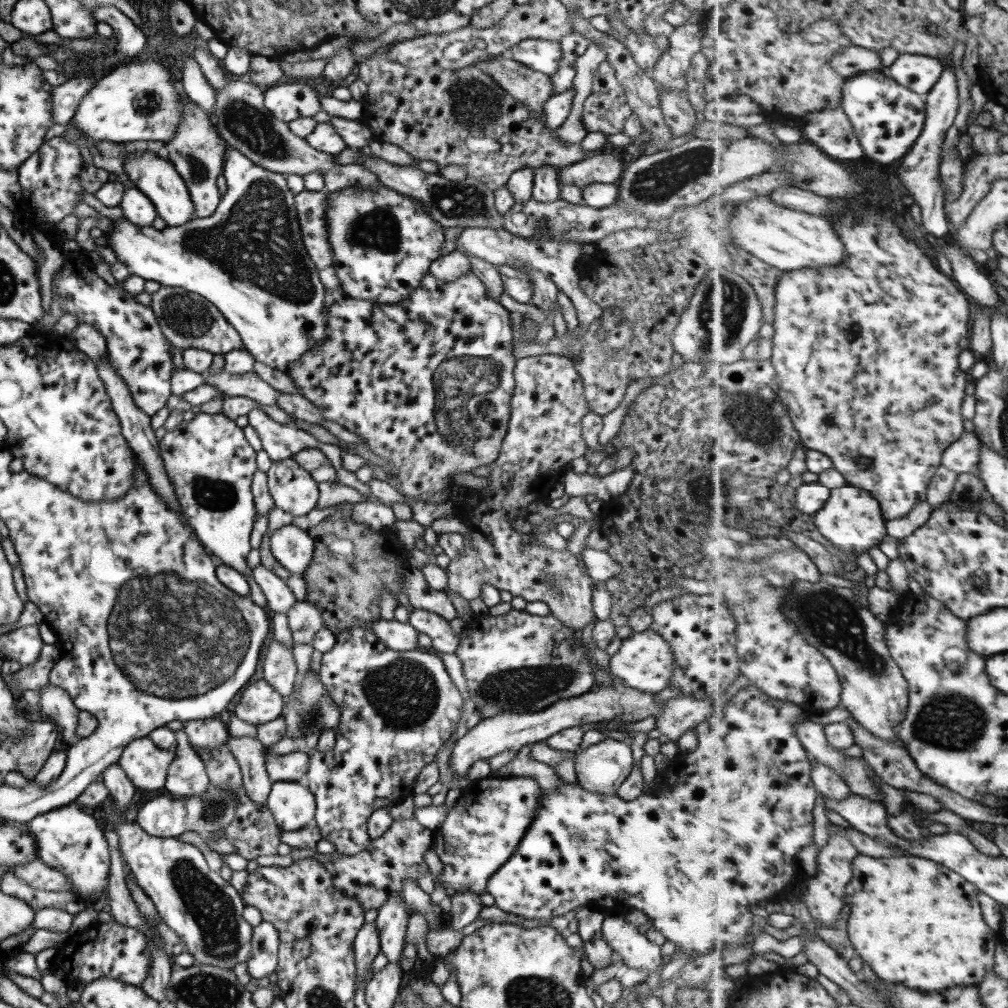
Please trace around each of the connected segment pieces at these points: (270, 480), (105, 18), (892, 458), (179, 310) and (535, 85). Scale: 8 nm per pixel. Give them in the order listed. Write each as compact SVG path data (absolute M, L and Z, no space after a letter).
M293 459L272 461L265 474L275 508L282 508L295 518L317 507L318 483Z
M102 5L92 12L97 22L106 22L113 28L118 45L117 54L124 54L132 60L140 60L140 54L144 52L147 41L141 29L114 6Z
M854 200L840 212L830 216L836 226L837 233L846 245L846 250L852 254L848 262L838 268L826 270L794 270L784 271L777 286L776 333L773 350L773 363L778 369L781 380L781 399L791 412L797 429L803 438L804 447L808 450L818 450L832 458L835 468L842 472L851 486L868 490L876 499L881 500L885 518L888 521L900 520L913 513L922 502L928 501L929 489L933 485L938 470L945 461L946 451L958 442L967 432L964 406L968 396L969 371L960 366L960 354L971 348L970 320L972 320L972 304L970 298L962 292L963 288L956 286L952 276L944 274L936 262L930 258L926 248L918 242L910 240L902 228L892 218L886 218L880 210L854 206Z
M162 285L151 294L151 309L160 321L166 340L179 349L197 348L212 353L244 350L238 331L224 318L224 315L206 298L177 286Z
M505 54L475 62L474 66L492 76L510 96L520 104L526 104L536 117L547 120L543 107L546 100L555 94L551 76L514 61Z

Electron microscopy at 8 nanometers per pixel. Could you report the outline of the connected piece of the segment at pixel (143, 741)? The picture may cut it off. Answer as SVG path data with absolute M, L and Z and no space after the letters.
M144 737L125 746L117 763L137 789L150 791L163 788L169 764L174 757L175 752L162 750L151 738Z

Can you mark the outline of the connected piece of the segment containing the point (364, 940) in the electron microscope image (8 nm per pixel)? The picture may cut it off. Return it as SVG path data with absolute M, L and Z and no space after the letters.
M364 923L362 925L362 929L358 931L354 940L353 950L356 967L358 967L355 987L360 990L361 984L364 983L364 977L366 977L366 971L381 951L378 929L376 929L375 923Z

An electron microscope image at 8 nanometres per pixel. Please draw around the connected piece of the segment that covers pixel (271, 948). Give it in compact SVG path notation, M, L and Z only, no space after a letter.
M262 921L253 927L250 940L250 959L247 961L248 976L262 979L276 972L279 933L271 922Z

